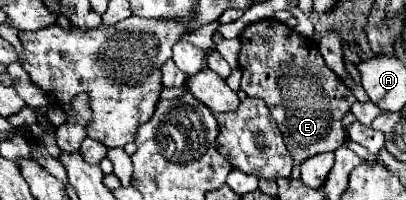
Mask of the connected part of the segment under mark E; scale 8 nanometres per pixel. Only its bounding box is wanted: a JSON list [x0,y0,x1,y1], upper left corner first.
[239,19,357,165]

